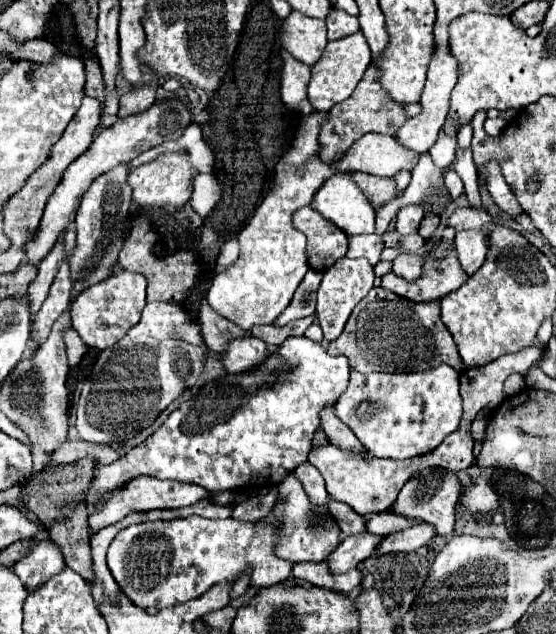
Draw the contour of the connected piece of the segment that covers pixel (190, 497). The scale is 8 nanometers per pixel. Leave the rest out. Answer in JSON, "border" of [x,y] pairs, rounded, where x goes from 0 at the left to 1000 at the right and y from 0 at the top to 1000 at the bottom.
{"border":[[[246,751],[228,767],[210,773],[210,779],[185,798],[182,808],[160,814],[160,833],[171,842],[189,830],[200,830],[200,826],[221,820],[221,814],[228,814],[239,804],[264,808],[264,804],[279,804],[279,801],[329,801],[329,798],[344,798],[372,782],[376,782],[376,776],[369,770],[358,770],[347,763],[322,763],[318,757],[279,757],[268,751]]]}

